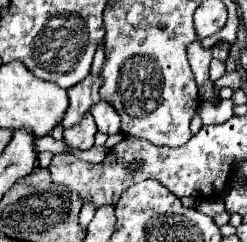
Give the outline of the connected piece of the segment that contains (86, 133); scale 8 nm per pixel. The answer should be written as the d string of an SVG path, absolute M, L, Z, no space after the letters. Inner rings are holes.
M86 114L76 128L64 132L64 142L74 150L90 150L94 146L94 134L96 134L94 118L92 114Z

